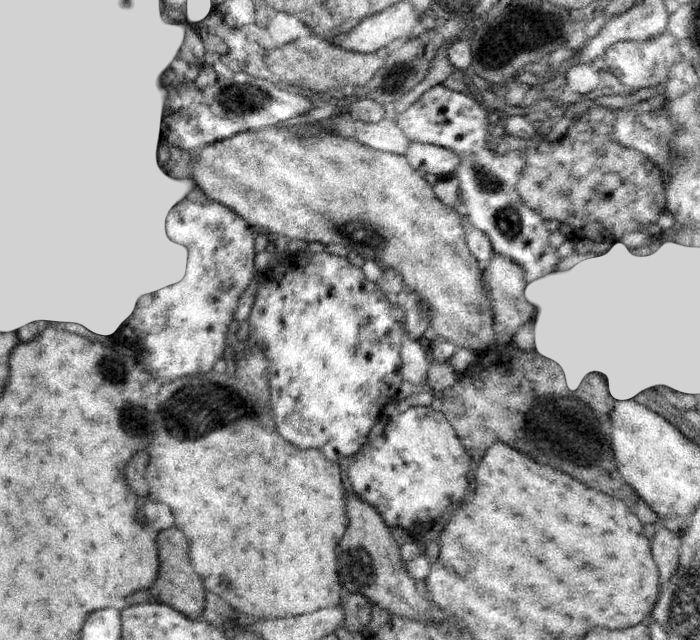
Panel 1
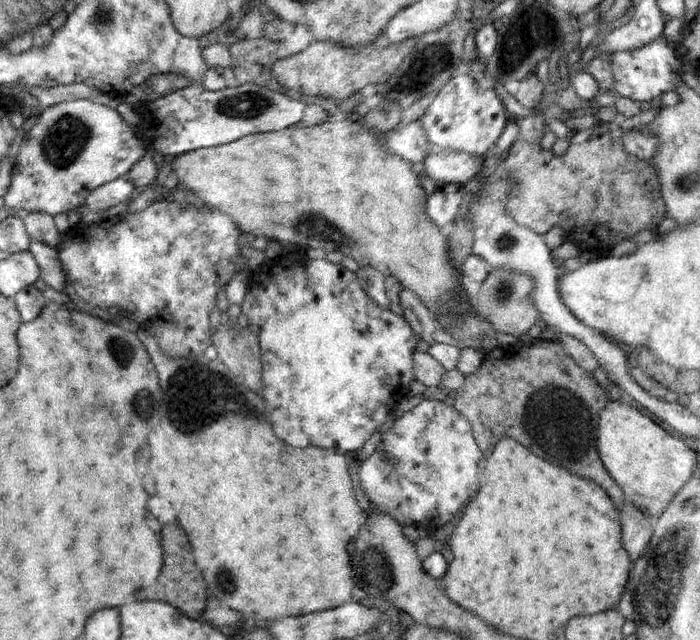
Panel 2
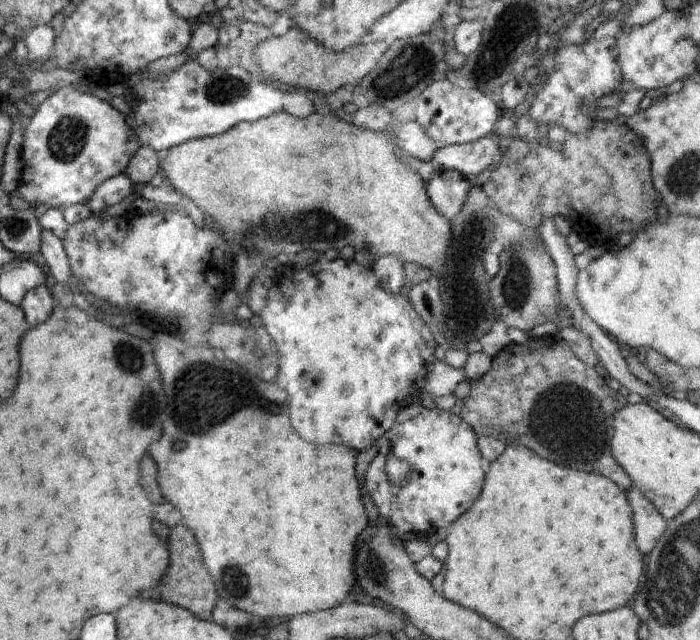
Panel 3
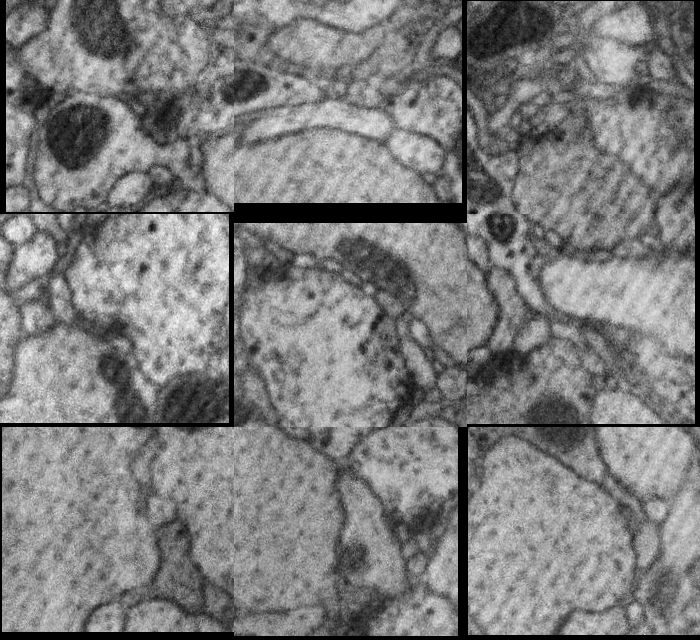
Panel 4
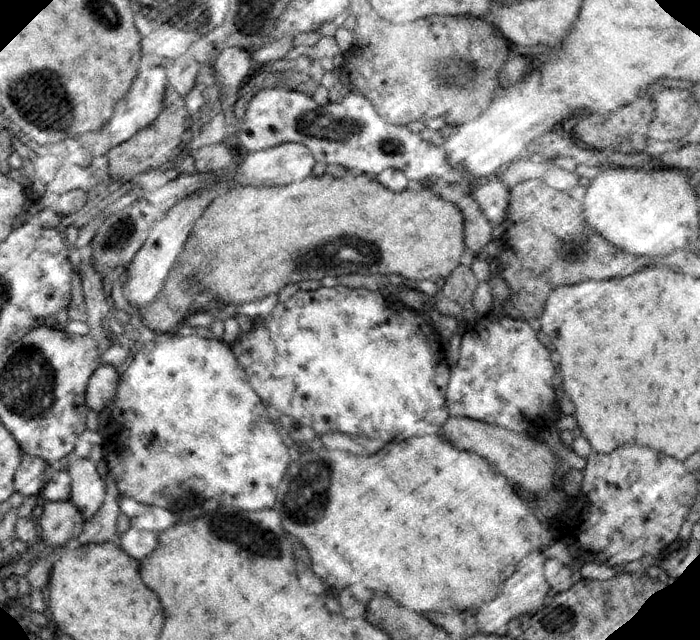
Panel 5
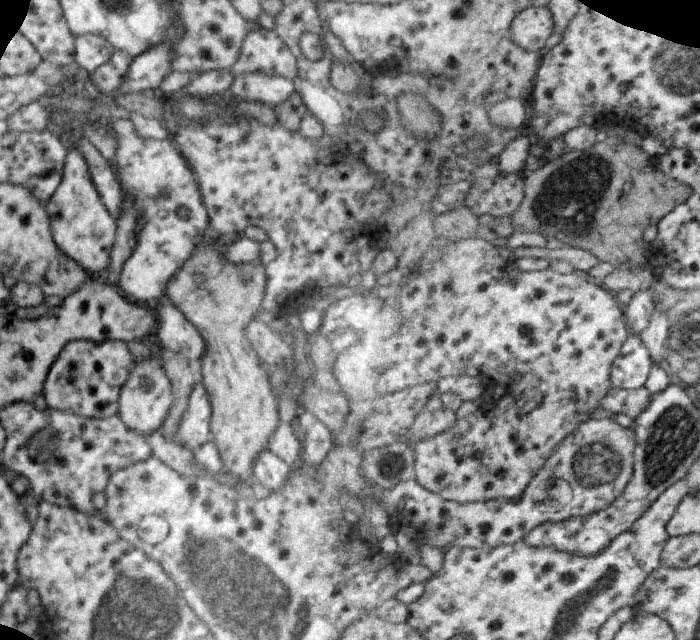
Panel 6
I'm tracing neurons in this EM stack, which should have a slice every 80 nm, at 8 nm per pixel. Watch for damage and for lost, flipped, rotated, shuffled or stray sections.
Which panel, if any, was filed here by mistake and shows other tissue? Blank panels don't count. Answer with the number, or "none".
6

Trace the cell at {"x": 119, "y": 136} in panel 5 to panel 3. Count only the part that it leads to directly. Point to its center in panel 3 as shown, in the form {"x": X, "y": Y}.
{"x": 423, "y": 12}

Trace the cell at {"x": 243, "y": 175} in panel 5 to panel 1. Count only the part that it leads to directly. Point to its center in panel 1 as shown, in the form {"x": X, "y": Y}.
{"x": 430, "y": 159}

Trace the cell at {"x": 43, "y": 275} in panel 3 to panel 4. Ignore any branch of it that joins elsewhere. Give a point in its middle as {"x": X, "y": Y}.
{"x": 32, "y": 262}

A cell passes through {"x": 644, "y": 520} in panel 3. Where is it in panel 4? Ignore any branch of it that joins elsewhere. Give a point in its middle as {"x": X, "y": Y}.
{"x": 647, "y": 540}

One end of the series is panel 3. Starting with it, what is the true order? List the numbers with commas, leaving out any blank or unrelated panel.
3, 2, 1, 4, 5

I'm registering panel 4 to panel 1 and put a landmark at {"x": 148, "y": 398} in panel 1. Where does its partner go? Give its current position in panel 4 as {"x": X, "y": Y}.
{"x": 150, "y": 391}

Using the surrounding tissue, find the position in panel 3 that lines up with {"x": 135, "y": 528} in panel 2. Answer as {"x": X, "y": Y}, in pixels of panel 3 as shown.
{"x": 136, "y": 534}

